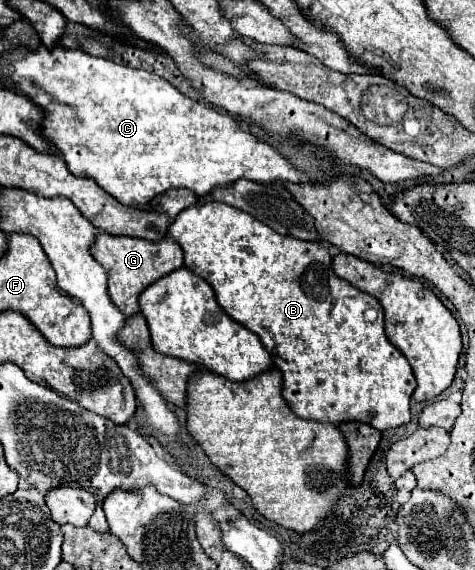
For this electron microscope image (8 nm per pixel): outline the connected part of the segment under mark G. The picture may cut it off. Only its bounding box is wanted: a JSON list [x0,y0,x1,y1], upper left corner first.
[91,232,183,316]

